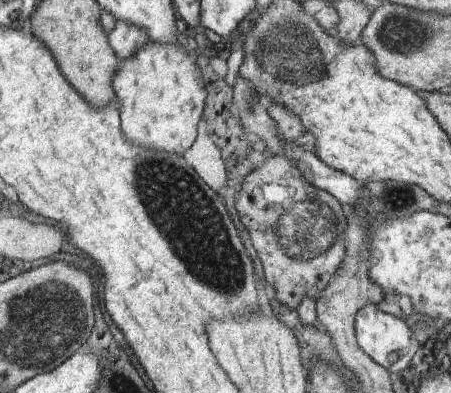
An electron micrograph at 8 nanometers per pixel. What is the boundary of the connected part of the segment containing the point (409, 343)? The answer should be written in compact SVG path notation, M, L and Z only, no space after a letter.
M379 302L370 303L370 305L366 305L366 307L362 307L358 311L355 323L358 341L364 348L364 351L372 359L375 359L378 365L382 365L384 369L395 374L396 377L400 377L402 372L406 371L404 369L409 367L412 357L418 353L420 344L416 337L414 337L411 327L406 325L405 320L382 311L378 304Z

